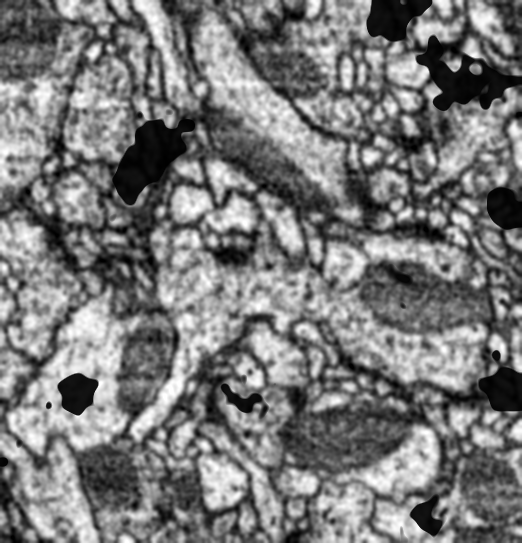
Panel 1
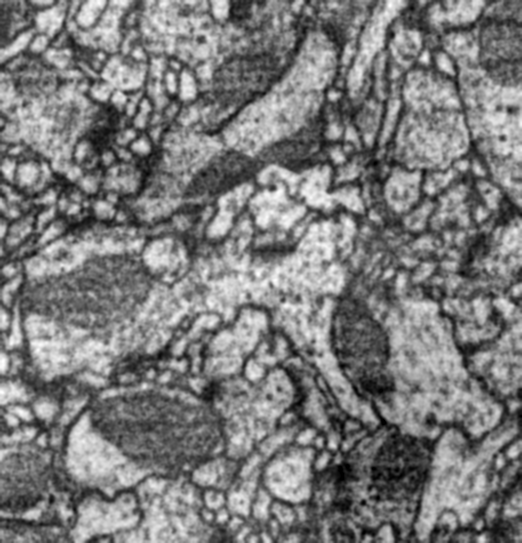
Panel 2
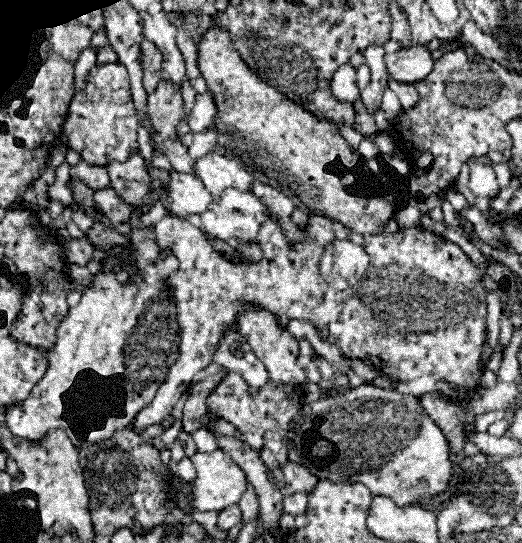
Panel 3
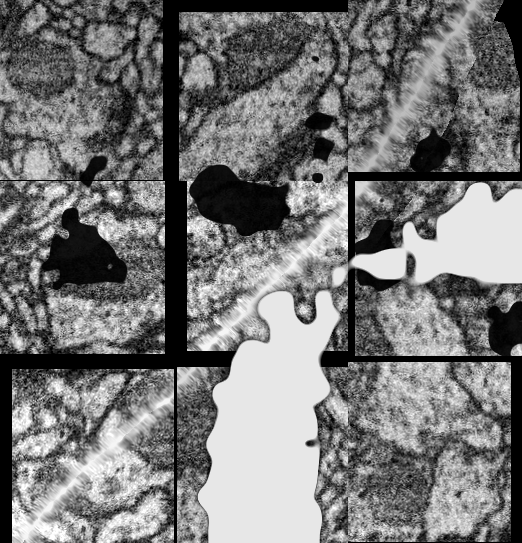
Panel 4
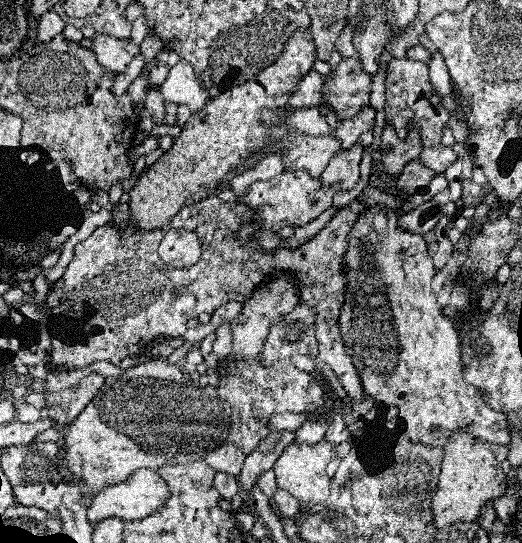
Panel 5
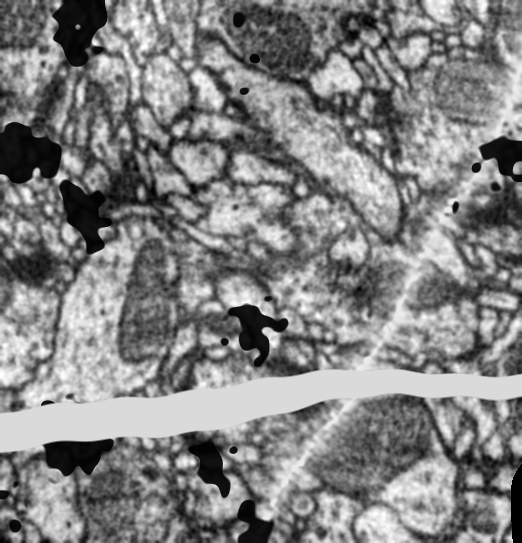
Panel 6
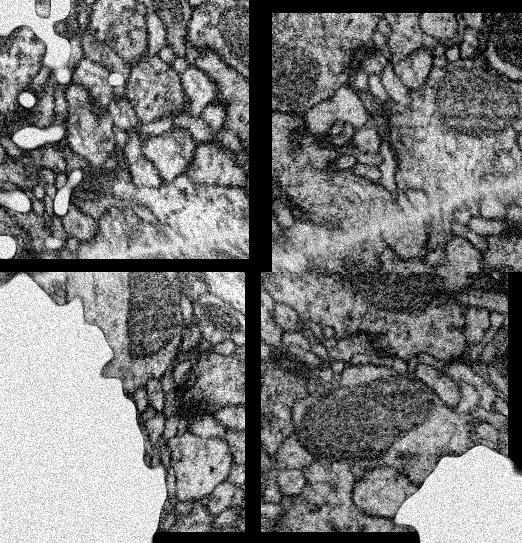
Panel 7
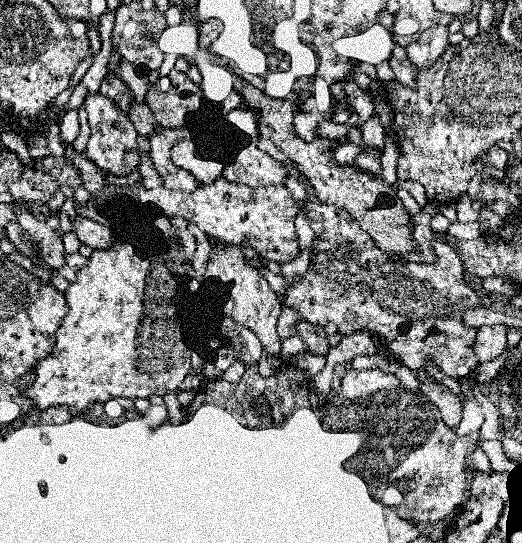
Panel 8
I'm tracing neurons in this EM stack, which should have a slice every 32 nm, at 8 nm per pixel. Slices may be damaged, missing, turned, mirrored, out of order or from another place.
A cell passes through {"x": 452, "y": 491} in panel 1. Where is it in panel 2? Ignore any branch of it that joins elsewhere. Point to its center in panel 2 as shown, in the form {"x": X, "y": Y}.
{"x": 19, "y": 483}

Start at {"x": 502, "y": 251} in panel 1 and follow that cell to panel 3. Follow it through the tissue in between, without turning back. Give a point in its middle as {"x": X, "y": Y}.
{"x": 492, "y": 235}

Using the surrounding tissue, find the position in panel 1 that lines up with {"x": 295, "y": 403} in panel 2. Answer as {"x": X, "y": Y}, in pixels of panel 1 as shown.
{"x": 214, "y": 410}

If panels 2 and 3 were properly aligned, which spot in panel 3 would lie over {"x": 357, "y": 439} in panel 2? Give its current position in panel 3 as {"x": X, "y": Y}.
{"x": 152, "y": 446}

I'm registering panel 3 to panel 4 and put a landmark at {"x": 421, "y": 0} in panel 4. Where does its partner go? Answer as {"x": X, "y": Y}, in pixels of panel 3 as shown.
{"x": 111, "y": 17}

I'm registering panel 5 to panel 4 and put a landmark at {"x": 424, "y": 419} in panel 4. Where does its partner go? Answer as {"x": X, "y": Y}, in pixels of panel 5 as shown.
{"x": 436, "y": 416}

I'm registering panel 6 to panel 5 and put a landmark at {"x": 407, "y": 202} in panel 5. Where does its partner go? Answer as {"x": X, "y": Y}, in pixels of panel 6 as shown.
{"x": 107, "y": 213}

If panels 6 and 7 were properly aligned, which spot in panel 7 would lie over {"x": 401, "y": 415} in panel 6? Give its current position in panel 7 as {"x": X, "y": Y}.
{"x": 398, "y": 390}

